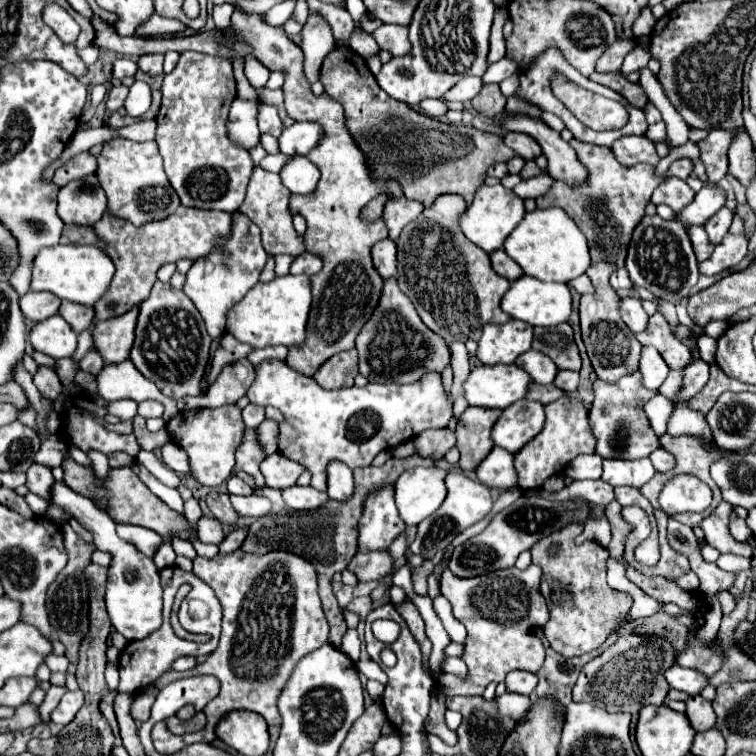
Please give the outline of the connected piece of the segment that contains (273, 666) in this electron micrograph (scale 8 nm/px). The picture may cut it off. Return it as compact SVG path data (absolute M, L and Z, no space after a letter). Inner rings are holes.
M236 550L226 556L218 554L214 560L196 556L194 574L212 586L222 606L220 644L208 660L198 664L194 670L184 674L170 670L160 680L138 690L130 712L136 722L146 722L160 688L182 676L216 676L220 680L220 694L206 704L204 714L208 722L194 734L176 736L168 730L164 721L155 724L151 737L155 749L161 754L174 754L194 742L212 742L216 722L230 710L252 710L264 716L268 726L280 726L280 690L284 690L300 658L328 642L328 622L318 598L316 568L306 558L278 550L262 556Z

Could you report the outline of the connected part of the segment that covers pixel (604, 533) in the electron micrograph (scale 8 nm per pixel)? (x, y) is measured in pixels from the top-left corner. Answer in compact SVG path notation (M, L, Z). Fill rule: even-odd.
M590 504L590 507L589 518L581 536L576 538L576 542L580 544L580 542L584 542L584 540L595 540L606 547L611 540L611 530L604 513L604 507L594 504Z

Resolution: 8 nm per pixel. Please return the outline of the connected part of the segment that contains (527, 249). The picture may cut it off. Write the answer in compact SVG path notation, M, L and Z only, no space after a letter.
M536 208L534 212L526 212L520 226L512 230L512 234L504 242L506 254L518 262L518 266L524 270L524 274L534 276L544 282L568 282L572 278L578 278L584 274L584 270L590 266L590 254L588 254L588 244L584 234L578 230L574 220L560 208Z

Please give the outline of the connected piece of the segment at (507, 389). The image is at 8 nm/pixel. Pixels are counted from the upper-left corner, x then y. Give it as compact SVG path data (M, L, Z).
M496 364L472 368L462 388L470 406L504 410L512 402L524 398L530 382L532 378L516 364Z

